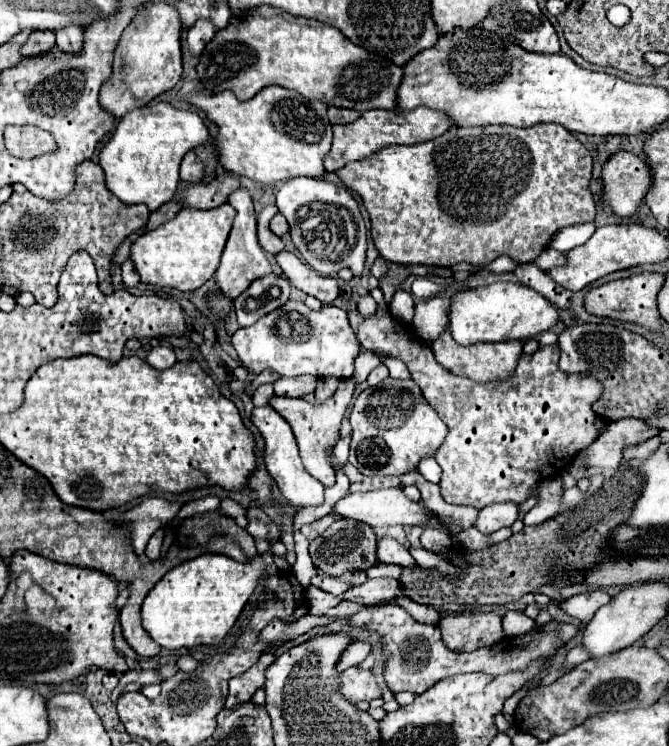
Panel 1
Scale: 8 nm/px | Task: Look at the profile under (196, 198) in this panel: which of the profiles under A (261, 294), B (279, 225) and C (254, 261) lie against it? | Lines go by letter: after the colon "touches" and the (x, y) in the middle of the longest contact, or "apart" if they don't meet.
A: apart
B: apart
C: touches (231, 192)

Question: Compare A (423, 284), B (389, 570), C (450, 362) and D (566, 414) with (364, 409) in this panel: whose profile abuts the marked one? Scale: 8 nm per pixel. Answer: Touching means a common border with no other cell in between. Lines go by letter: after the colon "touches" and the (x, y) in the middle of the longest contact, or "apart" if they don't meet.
A: apart
B: apart
C: apart
D: touches (435, 411)

